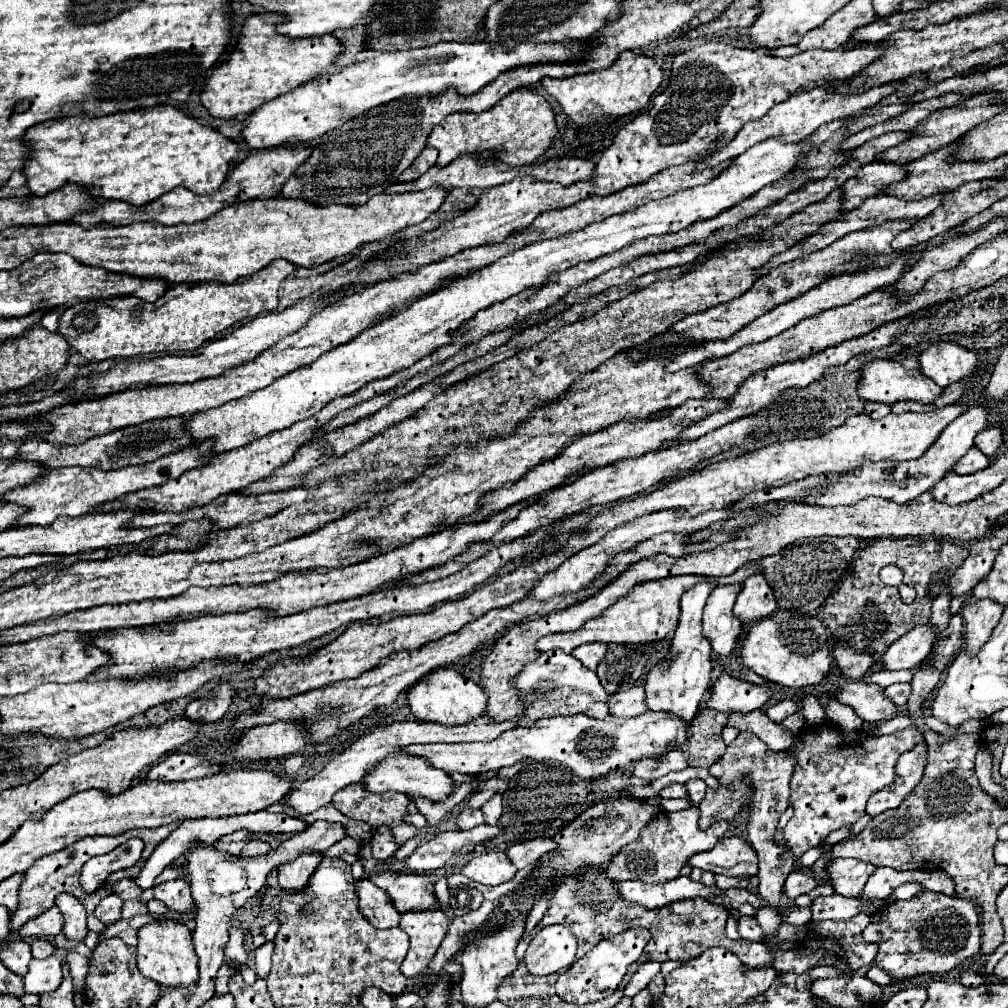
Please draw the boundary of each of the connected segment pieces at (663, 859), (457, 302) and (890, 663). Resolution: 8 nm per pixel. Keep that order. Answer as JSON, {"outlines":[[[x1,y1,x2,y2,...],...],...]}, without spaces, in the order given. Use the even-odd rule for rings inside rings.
{"outlines":[[[690,807,686,811,676,811,676,813,658,813,652,823,648,823,642,833,640,841,634,841,628,845,628,849,622,849,614,859,612,865,608,867,608,879,612,881,628,881,628,879,638,879,642,877,644,883,666,883,670,879,676,879,680,875,680,869,684,867,684,861,692,853,708,851,712,849,726,833,728,823,726,821,716,821,708,829,698,827,698,807]],[[768,137,766,141,750,147,748,153,742,153,736,159,736,165,732,165,732,169,726,169,724,173,720,173,720,177,716,177,716,181,710,181,708,185,688,189,684,193,676,193,660,201,650,201,638,207,636,211,612,215,600,223,584,227,580,233,572,233,560,239,538,241,524,249,518,249,516,253,510,253,508,257,502,257,492,265,486,265,484,269,478,269,476,273,472,273,472,277,446,285,444,289,440,289,440,293,424,297,424,301,416,301,412,309,398,313,388,321,380,321,376,329,360,333,356,341,348,341,348,345,340,345,340,349,326,353,324,357,320,357,320,361,314,361,304,369,296,369,296,373,288,373,276,379,266,389,250,393,240,401,230,401,222,407,208,409,206,413,192,415,186,423,186,429,190,431,194,441,214,437,216,449,224,453,248,445,268,433,286,429,296,421,308,419,316,415,328,401,354,393,354,389,360,389,360,385,366,385,368,381,390,377,392,373,396,373,396,369,404,369,412,365,412,361,424,357,424,353,432,353,432,349,446,345,450,331,458,329,464,321,468,321,468,317,476,315,480,309,486,309,488,305,506,301,508,297,522,293,532,285,542,285,544,277,550,277,552,273,564,271,580,261,592,261,596,257,618,251,636,239,682,231,698,219,716,217,724,209,730,209,732,205,754,195,764,185,776,183,782,177,786,177,796,167,798,157,806,155,800,147,802,141,786,143,780,141,778,137]],[[916,625,910,633,894,641,888,651,880,657,880,669,898,671,898,669,916,669,932,647,932,627,930,625]]]}

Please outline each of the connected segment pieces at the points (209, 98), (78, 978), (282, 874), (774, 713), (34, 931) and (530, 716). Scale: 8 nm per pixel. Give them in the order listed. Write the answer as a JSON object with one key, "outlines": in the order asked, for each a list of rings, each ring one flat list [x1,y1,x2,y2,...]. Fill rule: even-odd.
{"outlines":[[[258,13,246,19,236,49,220,63,218,69,212,71,202,91,202,105,210,111,210,115,222,119,248,117,264,103,300,87,304,81,324,75,342,55,344,45,334,35,290,39,276,33,276,27,282,21,282,13]],[[70,951,66,955,68,967,70,967,70,975,72,975,72,983,74,983,74,993,82,993,84,989,84,977,88,973,88,957,78,955,76,951]],[[320,853,318,855,300,855,298,859,284,863,278,867,278,885,282,891,288,893,298,893,306,887,312,871,320,863]],[[790,699,780,701,780,703,770,705,770,707,766,707,766,709,764,709,764,713,766,713,766,715,770,715,770,719,772,719,772,721,776,721,776,723,780,723,784,717,792,715,794,711,798,711,798,705,796,705,794,701,790,701]],[[50,907,36,919,30,919,18,929,20,939,54,939,64,927,64,917,58,907]],[[558,649,546,651,540,655,540,661,526,665,524,673,514,681,514,685,520,697,524,697,524,709,528,709,522,725,534,725,538,719,558,717,558,715,568,717,568,715,584,713,596,719,606,719,610,715,608,693,602,687,596,673,584,669,584,665,576,661,574,655,562,653]]]}

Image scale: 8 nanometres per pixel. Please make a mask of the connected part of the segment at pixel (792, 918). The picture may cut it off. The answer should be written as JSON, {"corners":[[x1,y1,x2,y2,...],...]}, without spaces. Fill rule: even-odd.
{"corners":[[790,909,790,911,782,911,782,919,786,923,792,925,806,925,810,921,810,909]]}

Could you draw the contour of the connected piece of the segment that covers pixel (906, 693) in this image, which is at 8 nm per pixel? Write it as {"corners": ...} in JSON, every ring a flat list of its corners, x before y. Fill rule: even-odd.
{"corners":[[896,683,884,689,884,693,888,693,888,697,892,697,892,701,896,701,898,707,904,707,908,703,910,697,910,683]]}

